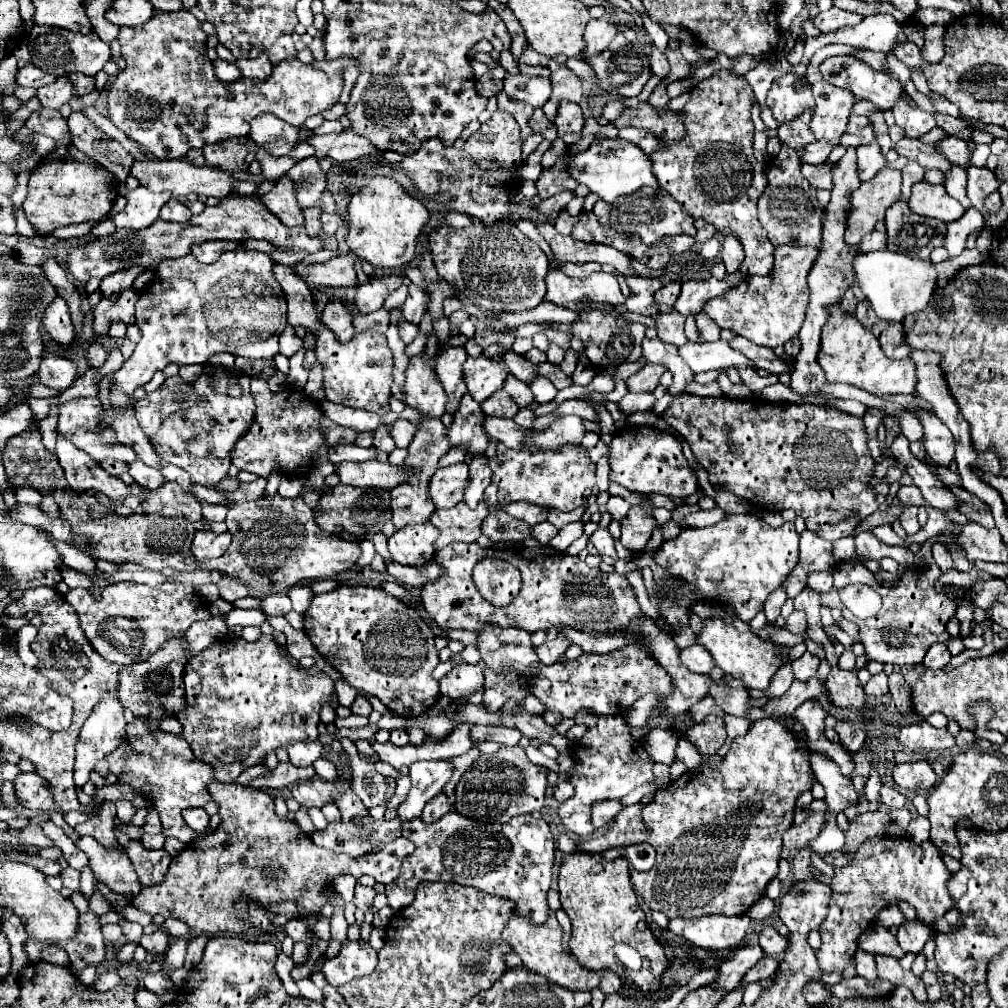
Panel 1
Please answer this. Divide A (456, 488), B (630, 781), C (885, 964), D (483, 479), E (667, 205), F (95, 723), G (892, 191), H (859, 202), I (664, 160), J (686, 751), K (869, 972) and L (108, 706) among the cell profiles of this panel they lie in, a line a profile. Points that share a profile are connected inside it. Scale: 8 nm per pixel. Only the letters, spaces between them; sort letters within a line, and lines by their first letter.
A
B
C
D
E
F L
G H
I
J
K

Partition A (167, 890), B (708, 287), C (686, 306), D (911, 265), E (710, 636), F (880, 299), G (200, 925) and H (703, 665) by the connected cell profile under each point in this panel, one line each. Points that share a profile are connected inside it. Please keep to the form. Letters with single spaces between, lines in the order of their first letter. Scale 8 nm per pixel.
A G
B C
D F
E
H

